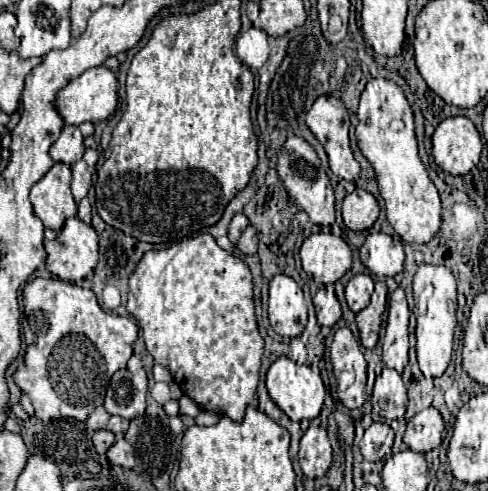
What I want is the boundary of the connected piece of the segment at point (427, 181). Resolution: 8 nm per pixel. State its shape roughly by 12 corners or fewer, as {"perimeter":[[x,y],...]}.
{"perimeter":[[394,81],[366,83],[358,147],[388,223],[426,245],[444,223]]}

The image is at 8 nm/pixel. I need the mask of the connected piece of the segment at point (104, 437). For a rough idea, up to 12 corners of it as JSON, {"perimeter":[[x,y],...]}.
{"perimeter":[[96,431],[92,443],[102,468],[108,468],[108,447],[114,443],[114,433]]}

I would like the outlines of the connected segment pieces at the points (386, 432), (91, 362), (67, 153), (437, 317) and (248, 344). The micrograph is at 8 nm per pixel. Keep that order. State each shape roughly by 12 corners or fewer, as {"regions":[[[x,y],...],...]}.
{"regions":[[[372,423],[360,441],[366,461],[391,454],[395,433]],[[58,277],[24,287],[16,385],[86,421],[138,339]],[[64,127],[50,149],[54,161],[72,165],[84,155],[78,127]],[[422,263],[412,283],[416,351],[426,377],[452,357],[456,279]],[[150,251],[126,309],[180,389],[240,423],[264,341],[246,263]]]}

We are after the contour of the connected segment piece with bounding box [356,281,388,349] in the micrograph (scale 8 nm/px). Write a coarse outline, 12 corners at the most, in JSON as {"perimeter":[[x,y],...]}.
{"perimeter":[[376,281],[372,301],[356,315],[360,341],[372,349],[386,309],[386,283]]}

